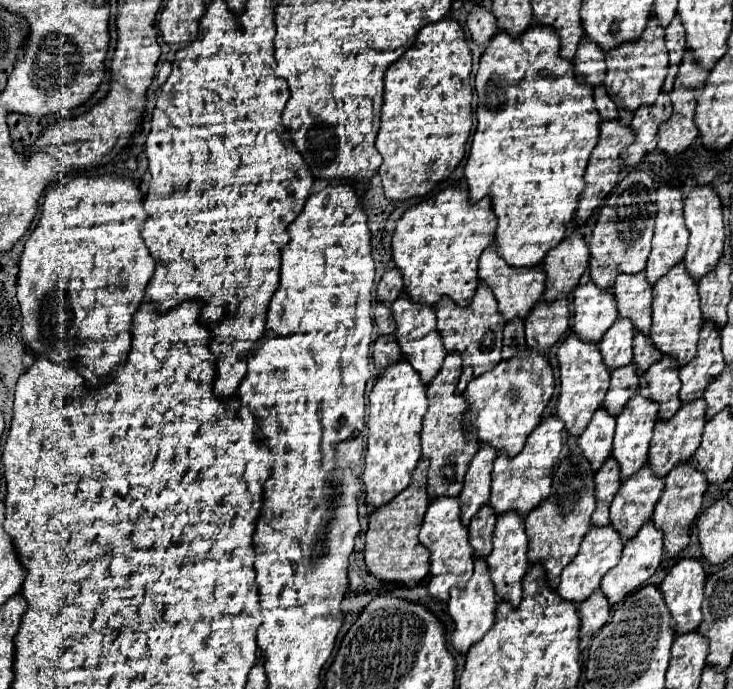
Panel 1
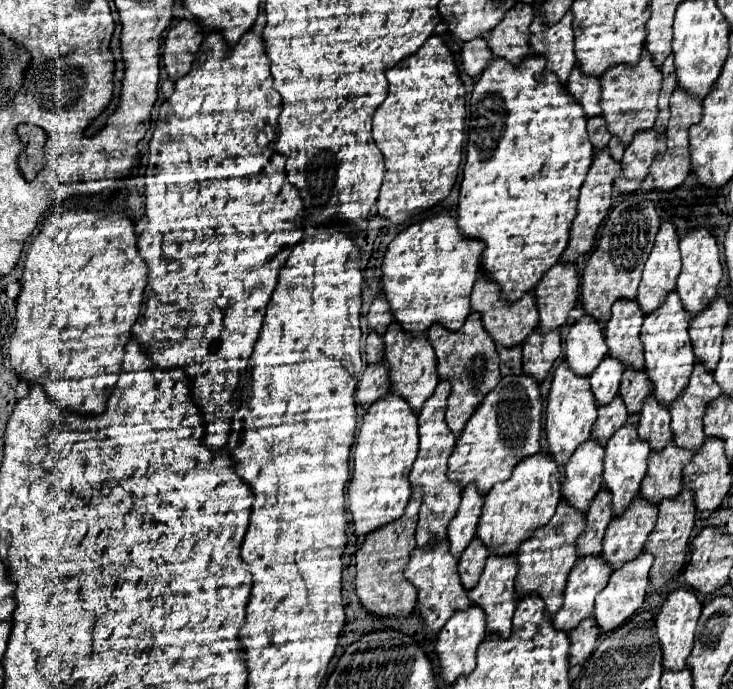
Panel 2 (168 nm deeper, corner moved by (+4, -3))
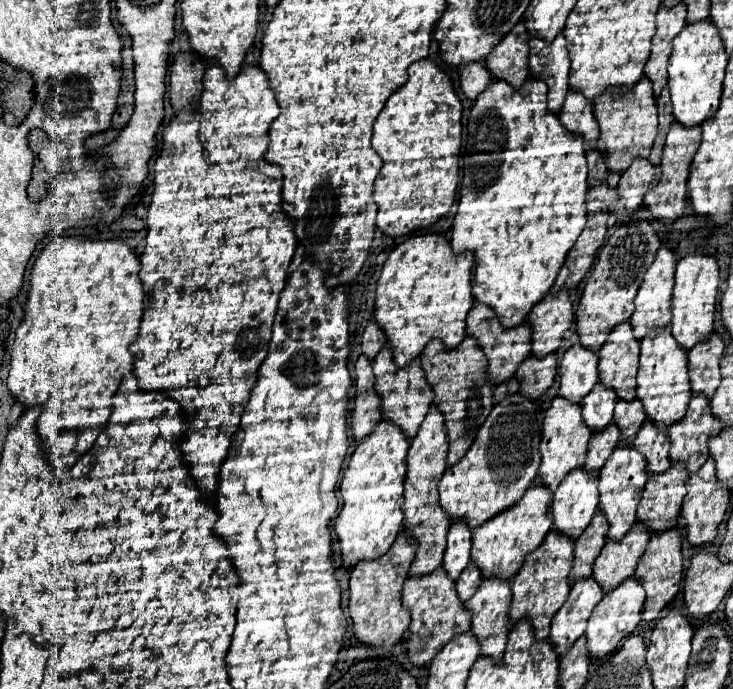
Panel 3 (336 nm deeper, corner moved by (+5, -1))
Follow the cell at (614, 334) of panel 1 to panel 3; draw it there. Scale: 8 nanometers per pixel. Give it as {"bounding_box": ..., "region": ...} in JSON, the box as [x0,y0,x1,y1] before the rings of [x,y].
{"bounding_box":[581,382,615,432],"region":[[[597,382],[597,386],[585,396],[585,400],[581,402],[583,420],[593,432],[605,428],[613,420],[615,400],[615,390],[609,390],[607,386],[603,386],[603,382]]]}

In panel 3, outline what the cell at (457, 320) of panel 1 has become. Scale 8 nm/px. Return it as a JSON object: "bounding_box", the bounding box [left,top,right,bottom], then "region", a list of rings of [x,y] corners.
{"bounding_box":[419,336,495,466],"region":[[[469,336],[453,350],[447,350],[441,340],[433,338],[425,346],[419,358],[425,370],[425,378],[435,392],[435,404],[445,416],[445,426],[447,426],[447,436],[449,436],[447,464],[453,466],[465,456],[479,426],[485,422],[485,418],[491,412],[495,386],[493,382],[489,382],[489,376],[485,374],[485,354],[481,346],[477,346],[477,340]]]}

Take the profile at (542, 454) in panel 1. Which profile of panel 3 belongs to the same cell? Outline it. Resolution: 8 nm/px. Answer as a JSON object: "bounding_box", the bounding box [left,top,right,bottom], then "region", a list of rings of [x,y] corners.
{"bounding_box":[471,480,553,580],"region":[[[535,480],[515,506],[503,510],[501,514],[489,518],[489,522],[483,522],[481,526],[477,526],[477,530],[473,530],[471,560],[477,562],[483,576],[499,576],[509,580],[517,574],[525,554],[533,552],[553,526],[551,502],[553,492],[541,480]]]}

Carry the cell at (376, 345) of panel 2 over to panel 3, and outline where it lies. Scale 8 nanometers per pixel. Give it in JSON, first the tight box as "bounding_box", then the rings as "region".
{"bounding_box":[355,354,373,392],"region":[[[365,354],[359,356],[359,360],[355,362],[355,386],[357,392],[365,392],[373,388],[373,368],[371,368],[371,360]]]}

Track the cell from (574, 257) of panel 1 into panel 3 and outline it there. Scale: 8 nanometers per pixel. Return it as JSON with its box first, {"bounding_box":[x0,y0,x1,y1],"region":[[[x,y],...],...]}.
{"bounding_box":[527,288,573,356],"region":[[[561,288],[557,296],[545,296],[529,312],[527,322],[533,326],[533,354],[547,356],[561,346],[561,338],[573,322],[573,304],[569,300],[569,290]]]}

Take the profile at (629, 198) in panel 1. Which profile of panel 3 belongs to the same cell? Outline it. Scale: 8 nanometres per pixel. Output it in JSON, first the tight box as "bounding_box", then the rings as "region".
{"bounding_box":[577,220,661,350],"region":[[[637,220],[627,224],[613,224],[603,248],[597,254],[595,266],[583,288],[583,296],[577,306],[577,334],[579,342],[591,350],[599,350],[607,340],[611,328],[631,318],[635,306],[633,298],[643,282],[647,268],[651,266],[661,240],[651,228],[649,220]]]}

